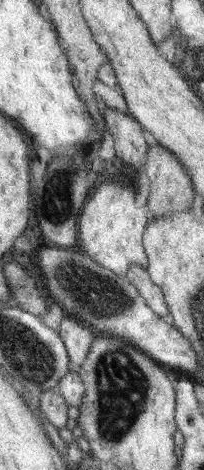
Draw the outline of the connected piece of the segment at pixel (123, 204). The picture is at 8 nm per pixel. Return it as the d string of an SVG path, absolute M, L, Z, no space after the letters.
M108 181L88 199L84 213L80 217L80 249L88 253L102 267L126 277L132 271L132 265L148 269L150 257L144 245L144 233L150 225L150 217L144 211L138 211L134 183L116 183Z

